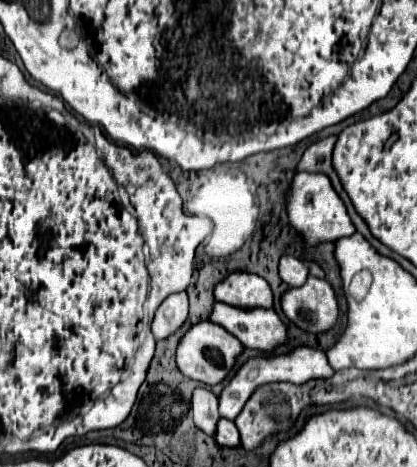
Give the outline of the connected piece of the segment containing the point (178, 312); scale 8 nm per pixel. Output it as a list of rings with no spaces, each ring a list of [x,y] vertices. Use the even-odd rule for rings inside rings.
[[[187,293],[169,295],[157,309],[151,331],[155,339],[167,339],[173,331],[177,331],[187,319]]]

